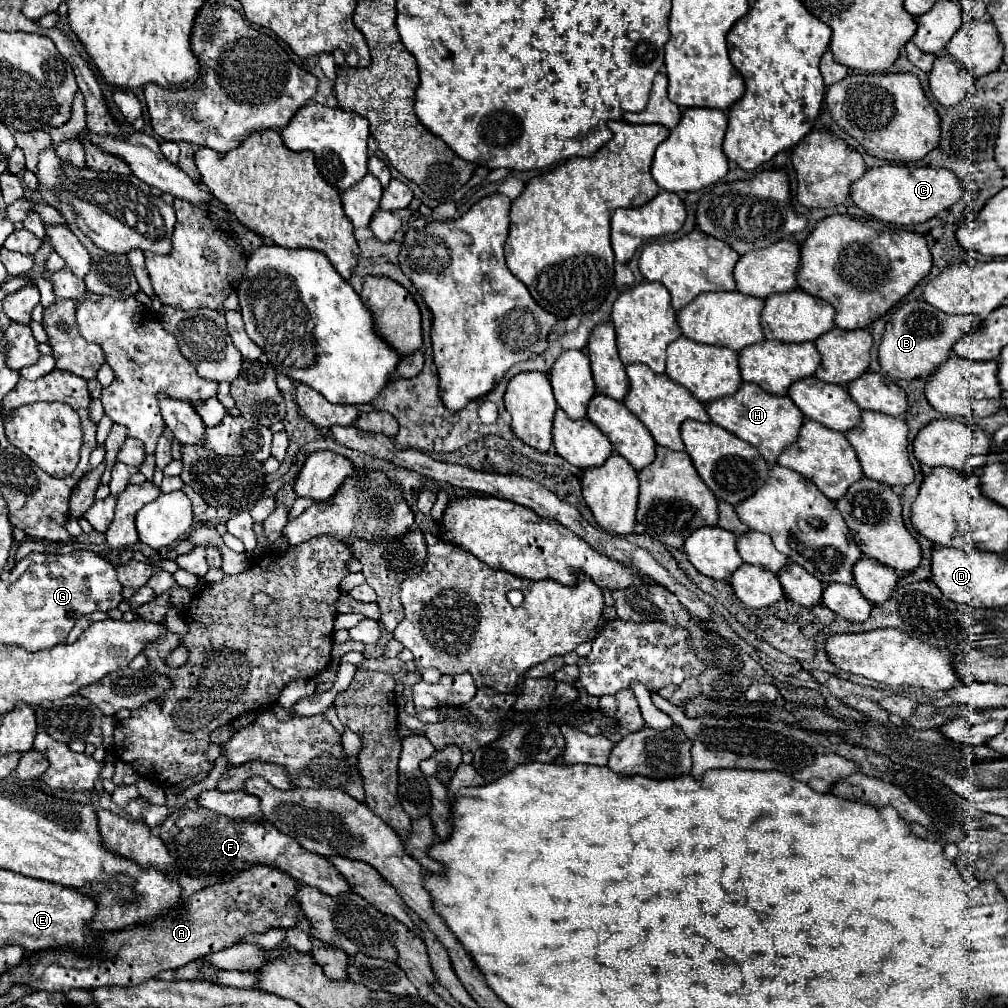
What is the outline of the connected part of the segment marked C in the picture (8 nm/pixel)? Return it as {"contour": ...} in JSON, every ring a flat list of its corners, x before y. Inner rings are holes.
{"contour":[[883,165,867,169,861,179,853,183,853,203,863,209,867,215,895,225,915,225,925,223,937,217,941,211,951,209,963,197,963,183,961,179,951,173,949,169,933,169,933,167,907,167,907,165]]}

